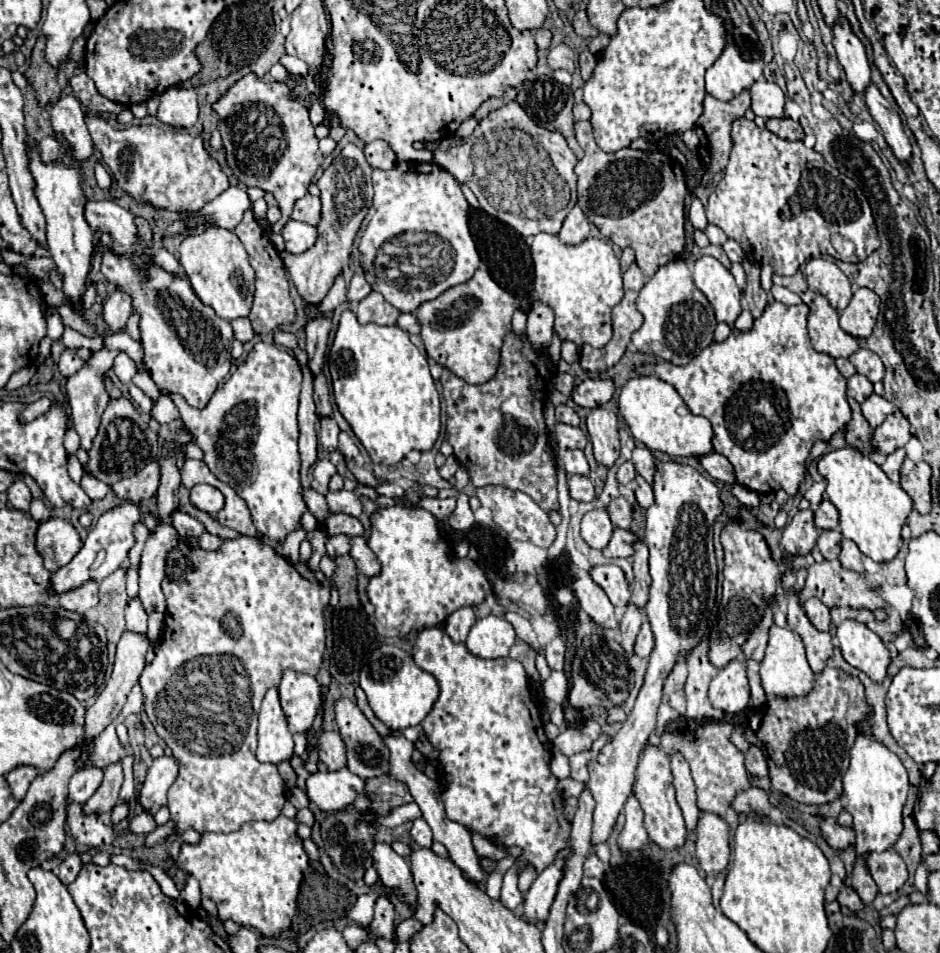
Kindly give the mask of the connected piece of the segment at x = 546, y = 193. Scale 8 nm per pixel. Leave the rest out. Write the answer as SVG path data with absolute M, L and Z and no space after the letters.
M510 101L508 105L490 111L490 115L480 121L476 131L466 137L464 143L454 145L452 137L442 139L438 149L434 151L434 163L452 173L460 183L468 185L488 215L510 225L522 237L538 233L556 235L562 227L564 217L576 205L574 165L578 163L578 159L574 151L568 147L566 139L560 133L538 127L516 101Z

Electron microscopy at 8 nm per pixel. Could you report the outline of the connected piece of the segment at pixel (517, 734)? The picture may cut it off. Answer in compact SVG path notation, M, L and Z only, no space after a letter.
M432 627L432 629L424 629L420 631L416 643L414 643L414 649L412 649L412 655L414 655L414 661L418 663L420 669L432 673L440 685L440 697L438 701L434 703L432 711L428 713L428 717L420 723L426 737L430 739L430 743L440 751L440 765L442 765L442 773L448 781L448 787L442 791L442 801L446 805L446 813L448 813L448 819L464 825L466 829L470 831L476 831L480 833L482 837L486 837L488 841L496 839L498 843L502 843L504 847L520 847L522 853L522 869L526 867L534 867L536 873L542 873L548 865L552 865L552 861L558 857L560 851L564 851L568 847L568 837L570 837L570 821L564 817L564 799L562 799L562 793L558 791L558 779L552 775L550 771L550 757L552 757L552 743L548 741L548 737L544 735L544 729L542 729L542 719L540 719L540 709L538 705L534 703L532 699L532 693L530 693L530 683L528 683L528 677L526 677L526 671L524 667L520 665L520 661L512 659L512 657L502 657L502 659L480 659L472 653L468 653L466 645L462 643L454 643L446 631L442 627Z

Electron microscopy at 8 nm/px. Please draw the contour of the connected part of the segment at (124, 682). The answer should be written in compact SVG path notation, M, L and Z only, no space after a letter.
M124 633L120 643L118 643L118 649L116 649L116 663L114 663L114 671L112 671L112 677L108 681L108 685L104 687L104 691L96 697L94 705L90 705L86 709L86 727L84 727L84 743L92 743L94 739L100 737L100 733L120 715L120 709L122 705L126 703L126 697L132 689L132 685L138 681L142 669L144 669L144 655L146 655L146 649L148 649L148 639L142 637L142 635L136 635L136 633Z

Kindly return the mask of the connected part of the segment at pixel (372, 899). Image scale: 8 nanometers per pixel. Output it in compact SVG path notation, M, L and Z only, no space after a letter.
M381 886L378 890L375 890L374 893L360 895L360 897L358 897L358 901L354 903L354 907L346 911L344 919L356 921L358 925L368 927L368 925L370 925L370 921L372 921L372 909L374 909L374 903L376 903L376 900L382 895L391 897L393 893L390 889Z

